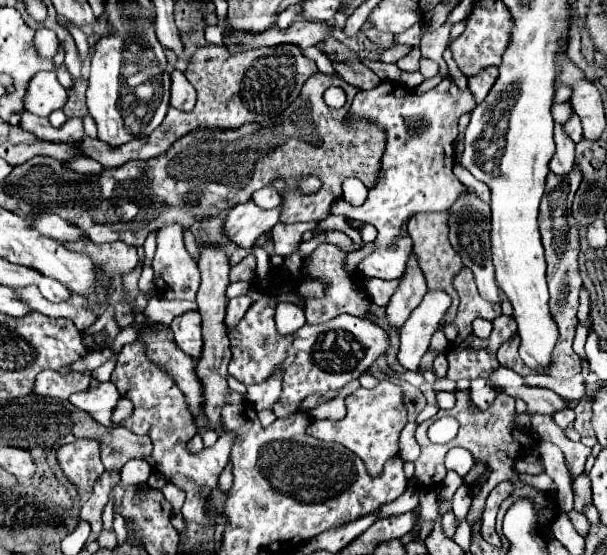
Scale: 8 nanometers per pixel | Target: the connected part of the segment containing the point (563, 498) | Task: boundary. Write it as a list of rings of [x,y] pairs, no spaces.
[[[542,442],[540,448],[538,448],[538,454],[540,454],[540,460],[546,468],[546,474],[556,482],[558,486],[558,506],[564,510],[564,512],[570,512],[572,510],[572,490],[570,490],[570,478],[568,478],[568,470],[564,466],[564,454],[558,446],[554,444],[548,444],[548,442]]]

